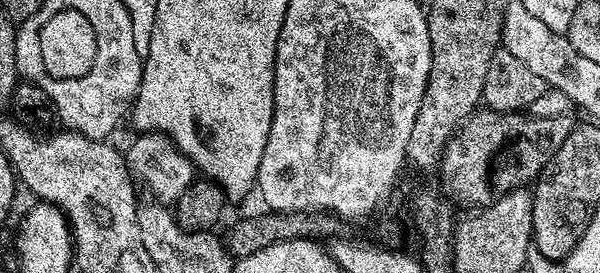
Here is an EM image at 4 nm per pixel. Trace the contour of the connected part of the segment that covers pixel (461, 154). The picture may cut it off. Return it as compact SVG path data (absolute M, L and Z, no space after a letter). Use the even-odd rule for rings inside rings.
M479 109L458 128L454 138L443 151L440 160L442 179L446 182L447 189L450 190L449 198L455 204L457 204L456 202L463 203L464 206L473 208L475 205L487 202L486 190L491 190L492 187L492 159L508 137L512 141L518 139L523 133L523 129L528 129L533 118L526 113L503 113ZM473 203L478 204L473 205Z

